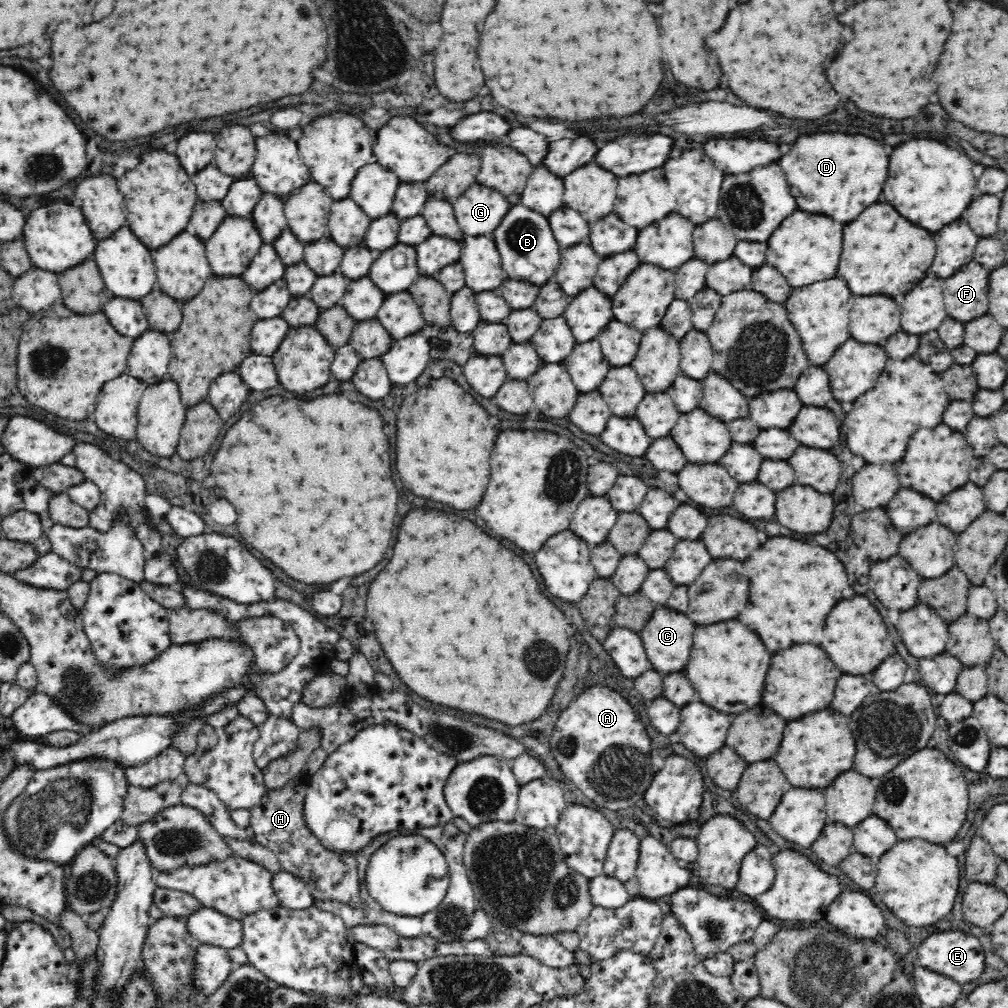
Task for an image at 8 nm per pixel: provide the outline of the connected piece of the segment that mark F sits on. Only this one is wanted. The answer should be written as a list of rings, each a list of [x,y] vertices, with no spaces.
[[[978,262],[962,266],[952,278],[944,280],[944,304],[948,314],[958,322],[970,322],[972,318],[984,316],[988,312],[988,270]]]

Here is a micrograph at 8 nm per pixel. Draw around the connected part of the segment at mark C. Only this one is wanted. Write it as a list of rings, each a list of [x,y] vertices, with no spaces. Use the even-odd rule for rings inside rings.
[[[666,606],[654,609],[652,617],[647,626],[638,633],[645,649],[645,654],[654,664],[656,672],[680,672],[688,658],[690,658],[690,648],[692,648],[692,634],[696,624],[688,618],[685,613],[672,610]]]

